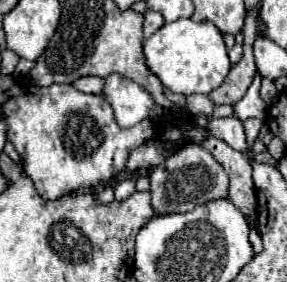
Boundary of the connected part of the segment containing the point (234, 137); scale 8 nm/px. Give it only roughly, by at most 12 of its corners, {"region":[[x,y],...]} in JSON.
{"region":[[216,118],[210,130],[242,154],[252,152],[238,118]]}

